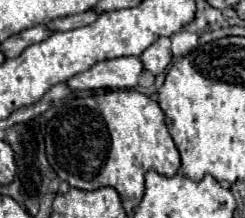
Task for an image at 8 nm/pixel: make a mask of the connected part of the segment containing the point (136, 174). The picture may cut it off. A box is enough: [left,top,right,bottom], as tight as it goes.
[46,91,180,201]

